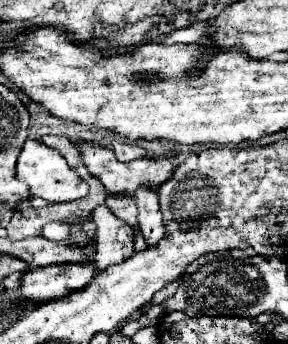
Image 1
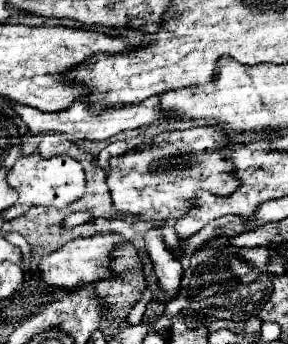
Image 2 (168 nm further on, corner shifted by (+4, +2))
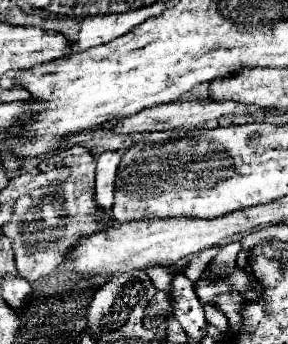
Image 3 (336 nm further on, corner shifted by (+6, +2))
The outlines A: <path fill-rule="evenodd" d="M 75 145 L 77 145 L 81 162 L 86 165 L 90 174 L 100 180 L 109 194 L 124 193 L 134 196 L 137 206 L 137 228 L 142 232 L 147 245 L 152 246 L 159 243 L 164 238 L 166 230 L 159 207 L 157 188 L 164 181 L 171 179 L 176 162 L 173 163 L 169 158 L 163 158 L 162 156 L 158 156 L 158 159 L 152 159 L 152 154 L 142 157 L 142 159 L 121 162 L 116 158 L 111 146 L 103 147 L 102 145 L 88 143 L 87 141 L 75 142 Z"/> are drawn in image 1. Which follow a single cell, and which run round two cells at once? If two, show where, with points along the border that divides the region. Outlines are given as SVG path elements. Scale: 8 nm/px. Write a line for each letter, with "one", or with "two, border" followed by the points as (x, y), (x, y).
A: two, border (156, 190), (149, 185), (141, 185), (133, 194)

